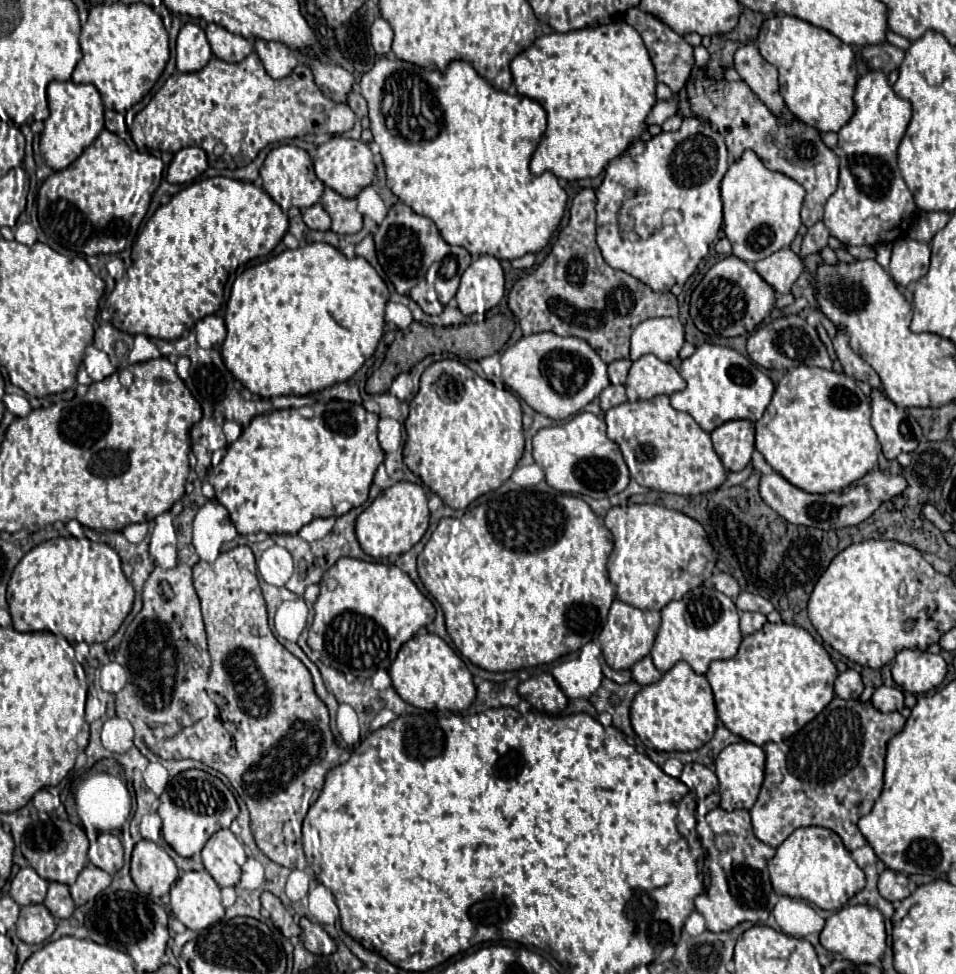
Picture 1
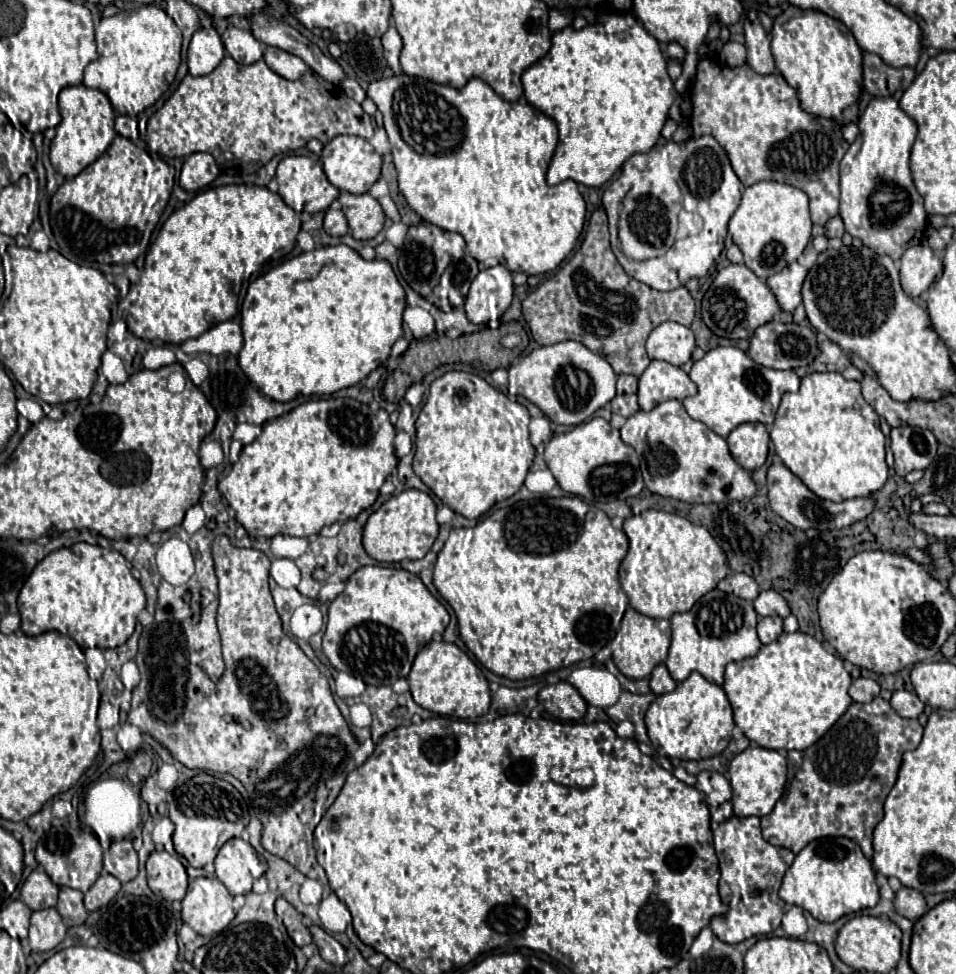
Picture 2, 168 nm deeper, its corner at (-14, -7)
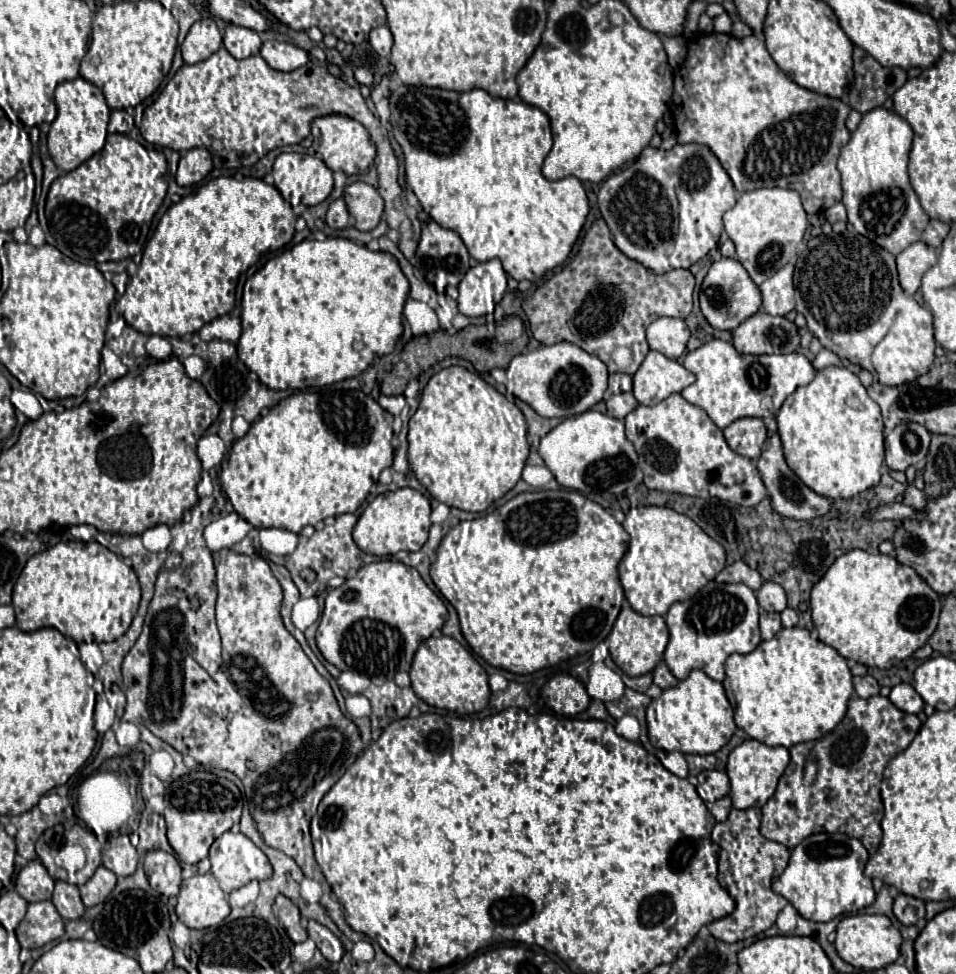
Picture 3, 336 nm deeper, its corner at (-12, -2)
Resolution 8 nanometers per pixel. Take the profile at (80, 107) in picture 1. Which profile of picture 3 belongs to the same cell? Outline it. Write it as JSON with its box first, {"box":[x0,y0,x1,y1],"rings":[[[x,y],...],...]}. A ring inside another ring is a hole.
{"box":[48,78,110,172],"rings":[[[84,78],[62,82],[54,92],[54,100],[58,106],[58,116],[48,132],[48,152],[60,170],[70,172],[104,148],[110,108],[102,90]]]}

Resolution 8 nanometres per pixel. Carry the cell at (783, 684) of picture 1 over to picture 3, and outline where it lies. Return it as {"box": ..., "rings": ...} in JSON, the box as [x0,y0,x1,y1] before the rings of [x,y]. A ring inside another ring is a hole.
{"box":[724,628,854,748],"rings":[[[782,628],[772,640],[760,642],[750,654],[732,654],[726,660],[724,688],[734,708],[736,726],[742,728],[750,738],[760,740],[768,746],[790,748],[798,742],[820,740],[830,732],[846,714],[850,696],[854,694],[852,674],[846,660],[820,640],[814,640],[806,628]]]}

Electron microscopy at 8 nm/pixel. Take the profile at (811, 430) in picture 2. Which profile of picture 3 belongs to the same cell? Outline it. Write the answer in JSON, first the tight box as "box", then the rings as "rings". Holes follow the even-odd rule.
{"box":[776,366,884,500],"rings":[[[842,366],[816,372],[814,380],[796,388],[776,416],[788,466],[816,494],[830,500],[852,498],[880,482],[884,464],[882,416],[858,376]]]}

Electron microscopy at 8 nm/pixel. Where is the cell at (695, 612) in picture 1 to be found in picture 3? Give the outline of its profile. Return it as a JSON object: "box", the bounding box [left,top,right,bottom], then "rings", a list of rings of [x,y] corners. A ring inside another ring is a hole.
{"box":[664,582,760,680],"rings":[[[710,582],[686,602],[676,602],[666,614],[670,642],[664,652],[664,662],[670,672],[682,680],[692,670],[706,672],[712,680],[724,680],[724,662],[730,654],[748,654],[760,642],[758,602],[754,592],[742,584]]]}

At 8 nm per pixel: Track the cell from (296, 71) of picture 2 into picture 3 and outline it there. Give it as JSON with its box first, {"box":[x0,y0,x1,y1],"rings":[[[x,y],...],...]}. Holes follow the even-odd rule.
{"box":[260,40,310,72],"rings":[[[266,40],[262,44],[260,54],[274,70],[280,70],[280,72],[292,72],[310,60],[306,50],[280,40]]]}

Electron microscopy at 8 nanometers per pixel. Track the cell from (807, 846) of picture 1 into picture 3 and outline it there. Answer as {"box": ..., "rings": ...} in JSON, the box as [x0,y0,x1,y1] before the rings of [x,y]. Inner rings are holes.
{"box":[772,834,874,922],"rings":[[[812,834],[804,838],[790,856],[786,870],[774,878],[772,890],[784,896],[802,918],[828,922],[836,916],[856,914],[874,902],[872,880],[864,876],[868,852],[858,838],[848,834]]]}

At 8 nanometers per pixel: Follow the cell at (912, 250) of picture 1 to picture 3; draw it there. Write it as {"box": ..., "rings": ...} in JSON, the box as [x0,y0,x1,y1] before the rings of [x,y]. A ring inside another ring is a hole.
{"box":[896,242,936,296],"rings":[[[914,242],[896,256],[900,284],[906,294],[912,296],[920,288],[924,272],[930,266],[934,266],[934,262],[936,262],[936,250],[924,242]]]}

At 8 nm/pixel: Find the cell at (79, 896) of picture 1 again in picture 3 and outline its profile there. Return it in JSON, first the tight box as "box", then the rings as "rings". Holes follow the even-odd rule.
{"box":[80,866,116,906],"rings":[[[100,866],[94,872],[94,876],[80,888],[84,906],[96,906],[114,890],[114,886],[116,886],[116,876],[108,868]]]}

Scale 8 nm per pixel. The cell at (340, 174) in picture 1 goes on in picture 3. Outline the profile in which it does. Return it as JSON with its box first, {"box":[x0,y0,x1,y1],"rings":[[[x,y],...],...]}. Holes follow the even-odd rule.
{"box":[312,116,376,176],"rings":[[[326,116],[326,118],[316,118],[312,122],[312,136],[314,136],[314,148],[316,154],[324,160],[324,164],[332,170],[332,172],[344,172],[346,176],[354,176],[354,174],[362,174],[366,172],[374,158],[376,158],[376,146],[370,140],[370,134],[366,132],[366,128],[356,122],[350,120],[346,116]]]}

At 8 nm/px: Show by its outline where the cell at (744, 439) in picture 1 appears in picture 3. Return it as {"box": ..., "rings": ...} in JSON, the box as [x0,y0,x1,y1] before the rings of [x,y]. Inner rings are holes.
{"box":[724,418,766,458],"rings":[[[738,418],[724,428],[728,446],[746,458],[758,458],[766,442],[766,426],[760,418]]]}

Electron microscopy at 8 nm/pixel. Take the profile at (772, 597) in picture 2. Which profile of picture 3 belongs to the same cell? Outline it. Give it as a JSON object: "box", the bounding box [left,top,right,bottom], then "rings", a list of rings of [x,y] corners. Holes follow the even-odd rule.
{"box":[756,582,786,612],"rings":[[[764,582],[762,588],[756,592],[760,608],[766,612],[782,612],[786,608],[786,594],[784,588],[776,582]]]}

